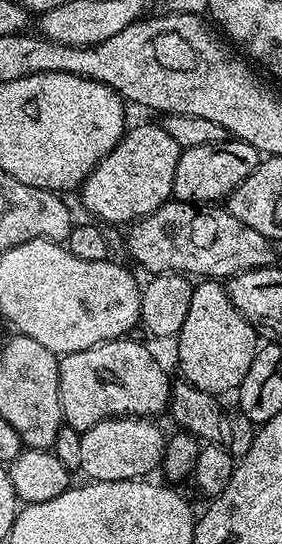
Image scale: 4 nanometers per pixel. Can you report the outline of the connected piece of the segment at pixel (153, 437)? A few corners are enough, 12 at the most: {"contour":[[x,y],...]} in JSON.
{"contour":[[120,416],[81,433],[88,481],[142,480],[163,462],[165,432]]}

